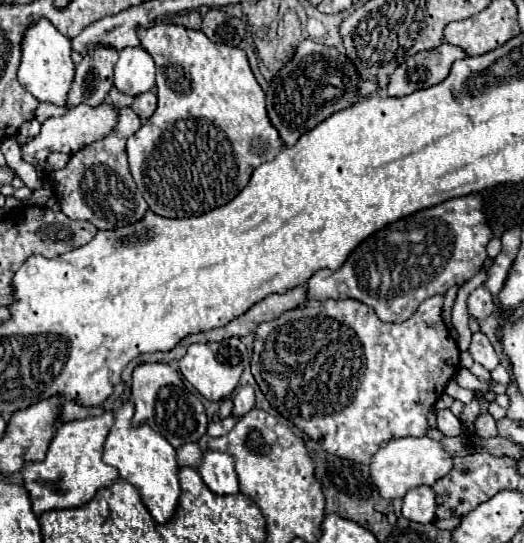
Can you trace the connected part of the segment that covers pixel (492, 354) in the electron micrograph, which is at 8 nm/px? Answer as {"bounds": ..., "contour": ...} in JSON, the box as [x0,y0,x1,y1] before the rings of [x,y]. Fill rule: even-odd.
{"bounds":[467,330,499,370],"contour":[[[481,330],[473,334],[471,344],[469,344],[467,350],[469,350],[471,358],[473,358],[475,362],[483,364],[487,370],[493,370],[493,368],[499,364],[499,356],[497,356],[497,352],[493,350],[489,338],[487,338]]]}

